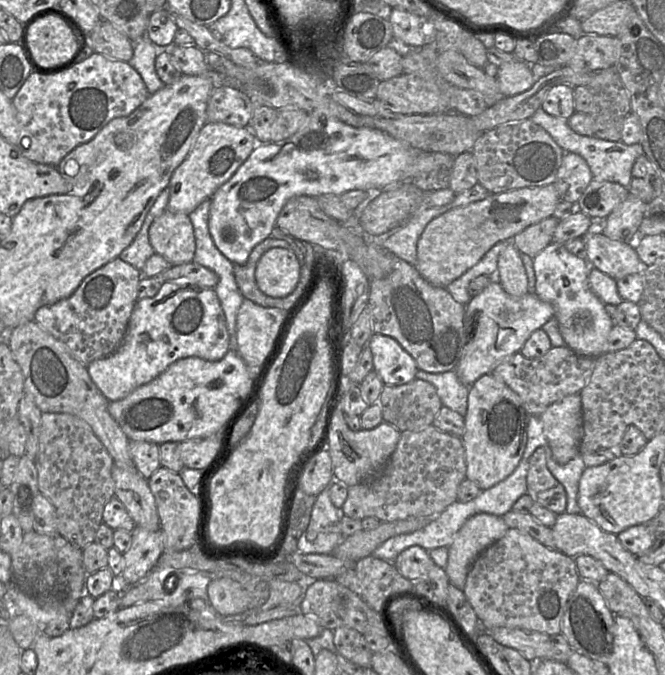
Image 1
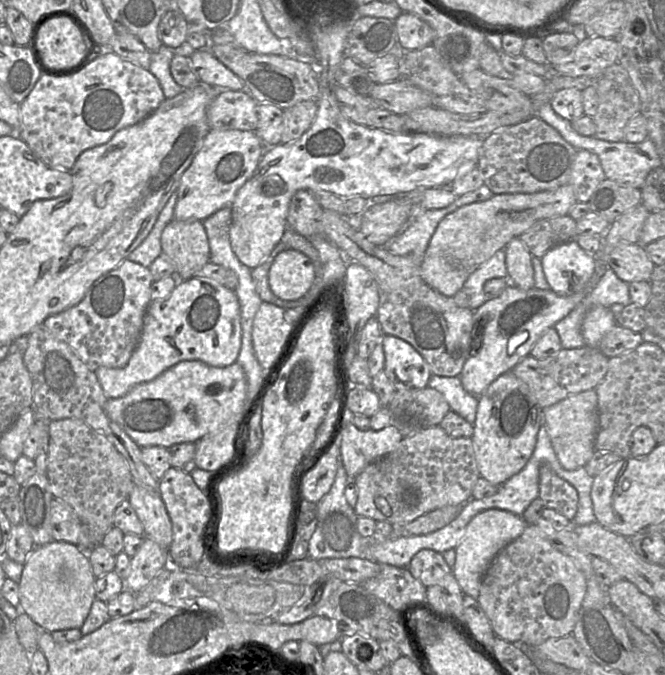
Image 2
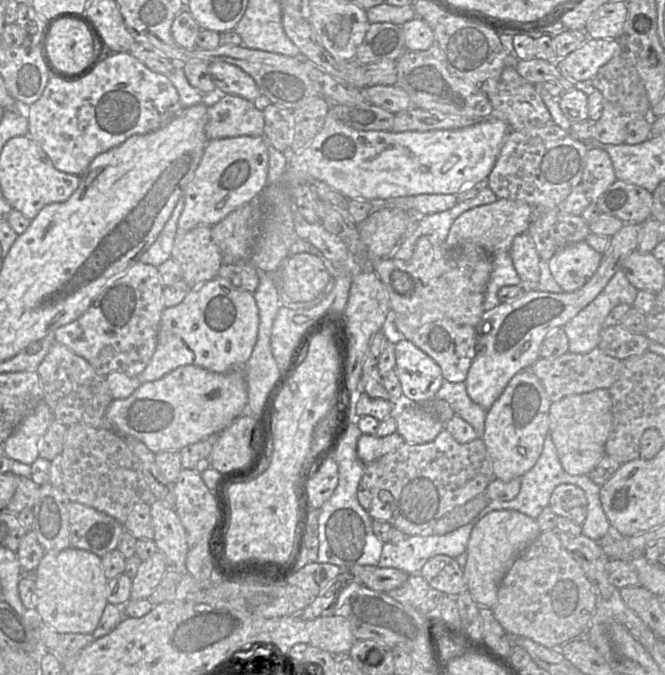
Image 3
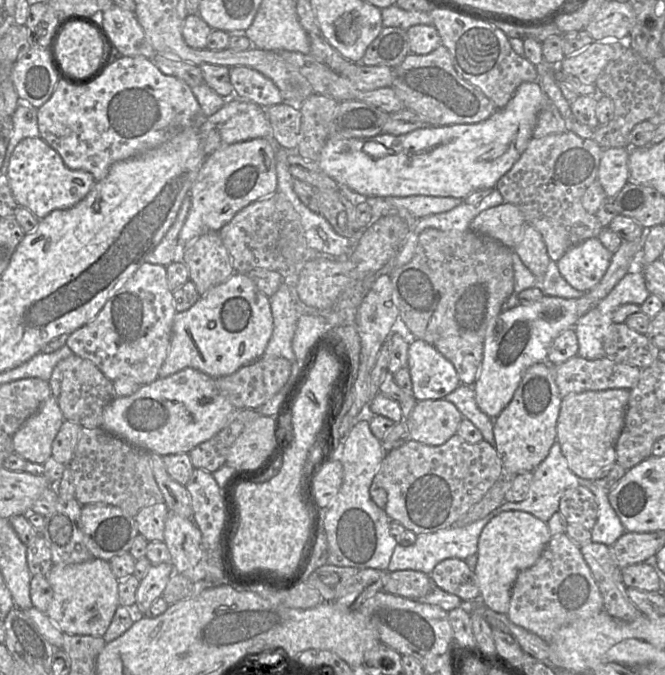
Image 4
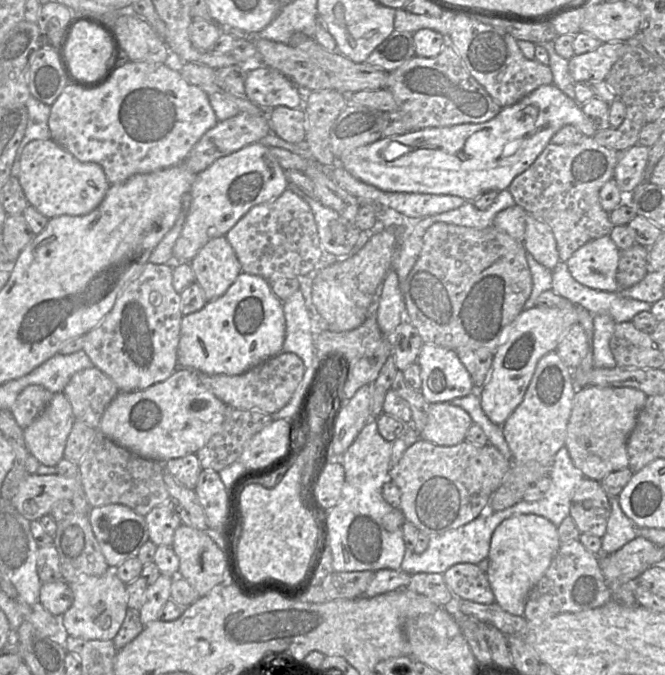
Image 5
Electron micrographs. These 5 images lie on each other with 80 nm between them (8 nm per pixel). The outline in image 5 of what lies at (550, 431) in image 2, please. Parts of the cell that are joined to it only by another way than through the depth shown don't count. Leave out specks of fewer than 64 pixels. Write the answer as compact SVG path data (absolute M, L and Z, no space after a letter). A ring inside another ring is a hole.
M589 386L577 390L567 425L565 448L584 478L601 481L608 474L629 467L627 440L648 396L633 388Z

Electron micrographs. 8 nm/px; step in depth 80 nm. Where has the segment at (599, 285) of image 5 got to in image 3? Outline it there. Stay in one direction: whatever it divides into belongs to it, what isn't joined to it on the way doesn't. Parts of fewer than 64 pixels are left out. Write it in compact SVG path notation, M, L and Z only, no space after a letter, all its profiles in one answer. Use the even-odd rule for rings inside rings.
M580 241L563 247L547 263L563 292L570 293L582 288L593 277L601 260L602 253Z

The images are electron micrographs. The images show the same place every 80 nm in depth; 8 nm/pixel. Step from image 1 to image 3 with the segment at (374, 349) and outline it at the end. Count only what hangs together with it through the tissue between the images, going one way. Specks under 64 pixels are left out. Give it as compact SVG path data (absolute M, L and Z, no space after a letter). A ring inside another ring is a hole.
M408 340L395 344L396 366L407 404L427 402L436 397L445 381L440 366Z

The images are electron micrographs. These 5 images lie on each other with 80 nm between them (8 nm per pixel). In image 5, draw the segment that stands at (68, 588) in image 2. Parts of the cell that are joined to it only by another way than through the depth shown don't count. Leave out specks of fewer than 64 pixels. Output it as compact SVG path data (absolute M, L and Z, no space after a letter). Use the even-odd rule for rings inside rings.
M114 570L102 576L80 575L68 584L73 593L73 603L60 616L65 632L85 640L113 640L129 609L126 584L117 577Z

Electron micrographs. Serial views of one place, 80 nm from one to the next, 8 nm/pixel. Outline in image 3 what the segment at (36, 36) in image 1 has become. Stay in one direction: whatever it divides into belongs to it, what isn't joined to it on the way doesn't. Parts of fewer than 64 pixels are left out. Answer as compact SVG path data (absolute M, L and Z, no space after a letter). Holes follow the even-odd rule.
M81 17L53 20L43 43L47 62L57 69L78 76L95 63L101 48L92 28Z

